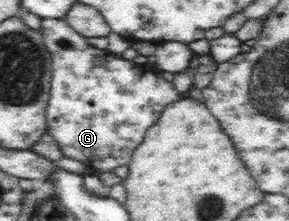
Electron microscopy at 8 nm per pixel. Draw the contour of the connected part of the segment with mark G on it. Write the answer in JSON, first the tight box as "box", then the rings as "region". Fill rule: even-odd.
{"box":[39,19,180,172],"region":[[[42,19],[39,31],[51,53],[53,68],[50,101],[46,107],[46,133],[55,138],[63,157],[83,162],[88,172],[101,167],[113,172],[115,167],[128,165],[146,131],[161,119],[169,105],[178,101],[180,92],[170,81],[157,77],[149,67],[141,67],[125,57],[116,57],[109,50],[91,47],[85,36],[78,34],[65,19]]]}

